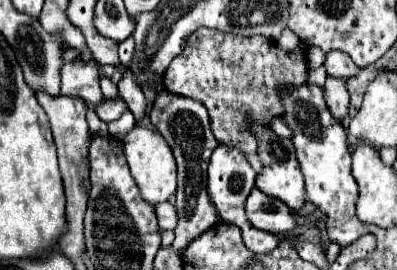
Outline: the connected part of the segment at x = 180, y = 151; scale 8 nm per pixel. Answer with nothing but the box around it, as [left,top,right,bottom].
[149,91,217,253]

